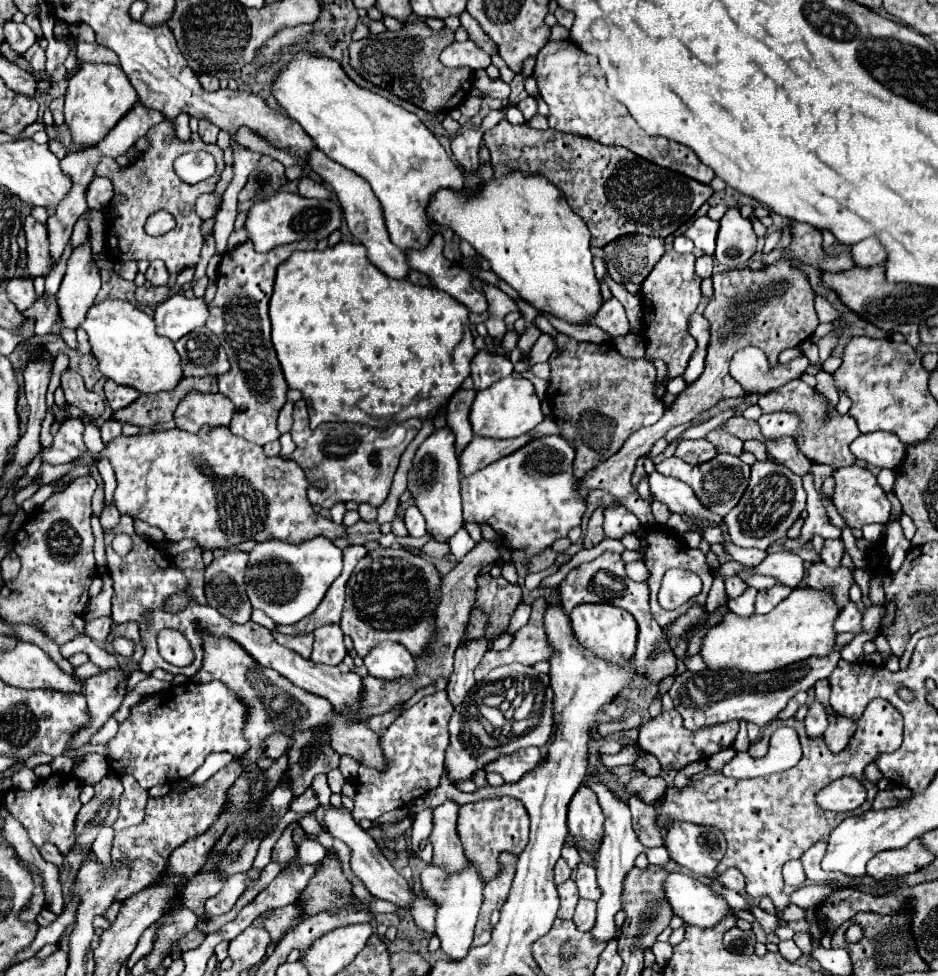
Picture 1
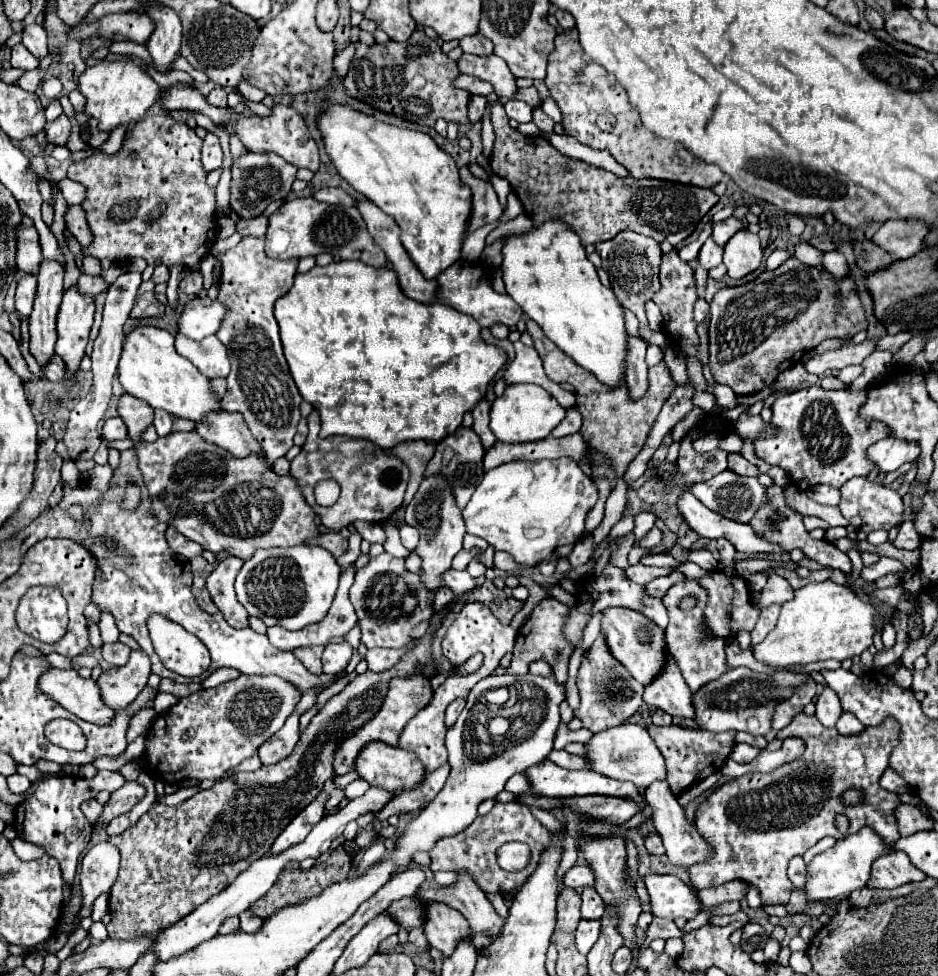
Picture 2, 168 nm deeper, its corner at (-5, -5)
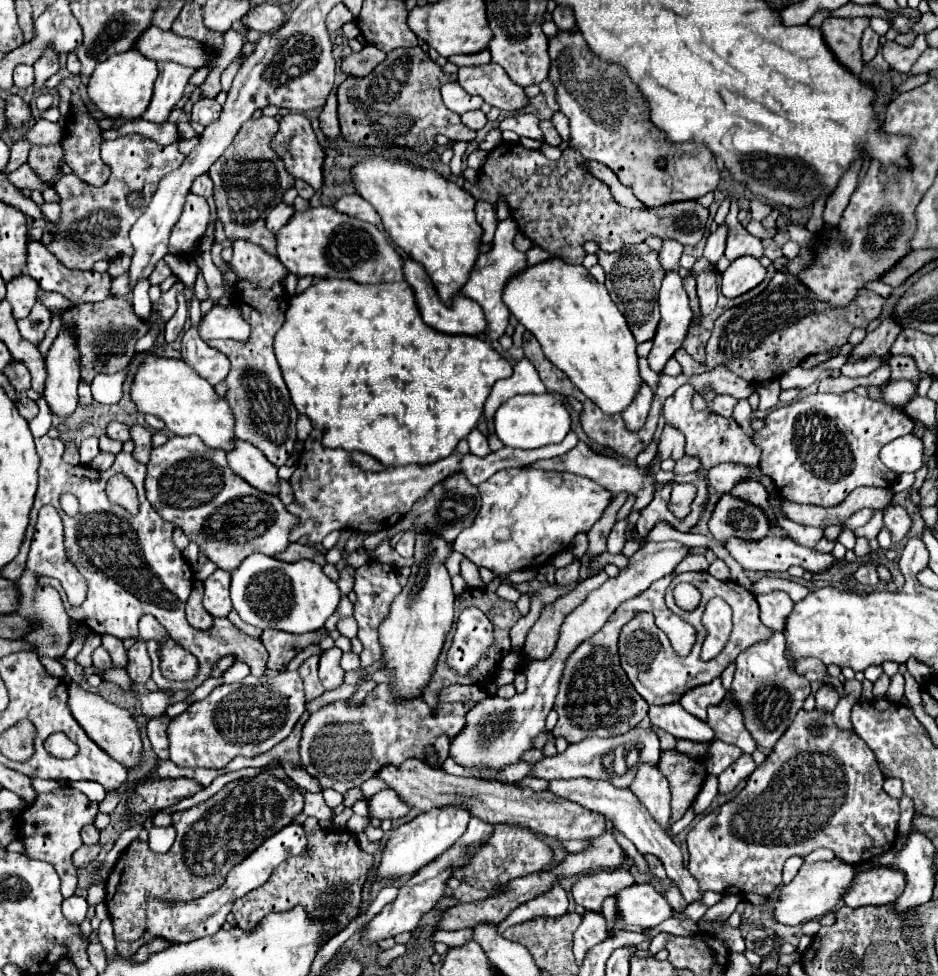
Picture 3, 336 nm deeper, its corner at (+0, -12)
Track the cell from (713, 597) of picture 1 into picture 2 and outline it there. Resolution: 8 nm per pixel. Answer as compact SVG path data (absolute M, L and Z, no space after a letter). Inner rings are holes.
M771 575L767 579L767 585L761 589L759 595L759 607L769 607L771 603L783 605L785 601L793 599L793 589L789 587L789 583L781 577L781 575Z

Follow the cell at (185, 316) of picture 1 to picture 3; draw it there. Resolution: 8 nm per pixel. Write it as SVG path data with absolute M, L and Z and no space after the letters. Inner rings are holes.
M216 304L208 314L204 314L198 322L198 334L204 342L214 338L232 338L244 342L248 338L248 322L232 310L232 306Z

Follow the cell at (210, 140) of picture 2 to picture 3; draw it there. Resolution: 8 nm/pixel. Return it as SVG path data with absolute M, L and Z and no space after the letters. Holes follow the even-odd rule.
M200 174L200 176L194 180L194 184L192 184L192 192L208 198L208 196L212 194L212 186L214 186L214 184L212 184L212 178L210 178L208 174Z

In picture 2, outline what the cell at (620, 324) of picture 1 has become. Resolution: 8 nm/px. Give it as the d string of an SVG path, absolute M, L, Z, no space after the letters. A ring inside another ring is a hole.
M629 337L629 351L627 351L627 389L633 401L645 395L649 387L647 381L647 363L645 363L645 349L647 343L637 337Z

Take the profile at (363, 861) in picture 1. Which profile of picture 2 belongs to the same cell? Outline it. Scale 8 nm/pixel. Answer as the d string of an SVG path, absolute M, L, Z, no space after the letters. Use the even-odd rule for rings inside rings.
M427 903L427 919L423 929L429 945L437 947L445 957L449 957L461 941L473 939L465 917L445 903Z

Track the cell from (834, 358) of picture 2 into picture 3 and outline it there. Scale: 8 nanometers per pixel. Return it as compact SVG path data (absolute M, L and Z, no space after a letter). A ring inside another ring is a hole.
M886 318L874 332L866 334L864 342L854 346L854 350L848 354L848 362L858 362L862 358L880 358L888 354L898 334L900 326L892 318Z

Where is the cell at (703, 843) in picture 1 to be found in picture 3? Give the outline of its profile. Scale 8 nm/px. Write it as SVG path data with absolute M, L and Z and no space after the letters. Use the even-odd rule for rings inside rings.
M640 764L636 780L632 782L630 790L640 798L640 802L646 806L650 816L670 836L670 826L672 826L672 820L670 820L670 788L668 788L668 780L664 778L664 774L656 766Z

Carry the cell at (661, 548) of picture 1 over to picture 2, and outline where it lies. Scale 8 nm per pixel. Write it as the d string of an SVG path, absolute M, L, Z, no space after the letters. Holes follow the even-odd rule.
M685 579L681 585L671 587L669 593L663 599L663 603L665 603L667 611L669 611L669 625L665 629L669 653L675 657L675 661L677 661L677 665L681 669L681 675L683 675L685 683L689 685L691 693L697 693L697 689L701 689L701 685L707 685L709 681L715 681L717 677L721 677L723 673L729 671L725 651L723 651L725 641L719 641L717 637L711 637L705 631L705 623L703 623L705 601L707 601L705 589L697 581L689 581L689 579ZM685 597L695 597L695 601L697 601L697 605L693 609L689 609L689 611L679 609L679 603Z

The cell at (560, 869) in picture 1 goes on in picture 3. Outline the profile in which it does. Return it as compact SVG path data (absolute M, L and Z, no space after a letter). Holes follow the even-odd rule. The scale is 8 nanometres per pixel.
M614 870L614 872L590 872L590 874L580 874L570 890L572 898L576 904L584 906L586 910L600 912L602 902L608 896L616 896L622 888L634 884L634 876L626 870Z

